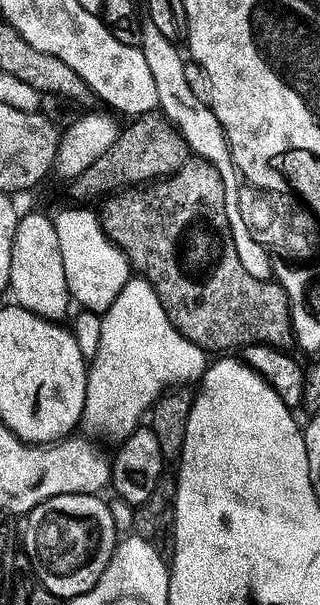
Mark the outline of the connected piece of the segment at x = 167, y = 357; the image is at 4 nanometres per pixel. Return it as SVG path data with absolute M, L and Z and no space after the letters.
M132 277L112 307L102 315L102 349L98 349L98 357L91 360L88 368L83 426L89 427L93 436L105 435L106 438L118 439L117 441L128 440L141 426L140 418L144 414L147 416L167 392L181 385L192 385L195 379L196 382L203 380L209 366L209 352L190 342L170 321L168 310L147 279Z

